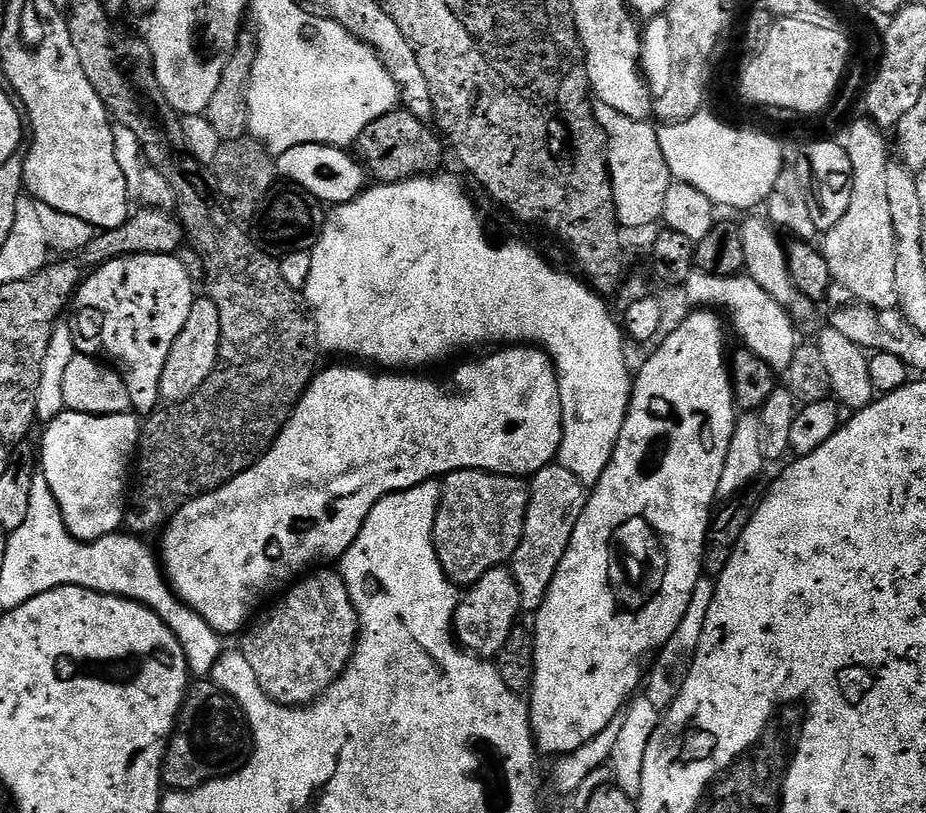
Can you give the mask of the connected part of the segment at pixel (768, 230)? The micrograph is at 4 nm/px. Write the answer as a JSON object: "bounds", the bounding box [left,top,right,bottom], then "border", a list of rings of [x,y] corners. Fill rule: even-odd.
{"bounds":[740,214,818,325],"border":[[[758,214],[749,215],[747,217],[749,220],[740,224],[740,254],[743,271],[754,282],[758,282],[758,286],[762,286],[762,290],[766,290],[766,294],[770,294],[770,298],[778,302],[778,306],[786,309],[797,325],[814,323],[816,308],[818,308],[817,301],[806,298],[794,286],[788,269],[788,253],[785,245],[783,243],[780,245],[781,237],[777,229],[763,215],[760,215],[761,217],[756,215]]]}

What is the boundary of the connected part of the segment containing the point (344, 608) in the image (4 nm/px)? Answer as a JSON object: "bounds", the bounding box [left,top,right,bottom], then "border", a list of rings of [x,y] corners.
{"bounds":[242,570,360,706],"border":[[[316,570],[297,579],[279,597],[281,600],[272,609],[243,633],[245,636],[242,651],[246,662],[250,662],[250,667],[254,669],[254,678],[258,678],[262,690],[266,690],[270,699],[280,704],[289,706],[311,704],[343,674],[356,649],[356,637],[360,635],[360,619],[354,602],[346,590],[344,577],[336,570],[324,571],[328,570]]]}

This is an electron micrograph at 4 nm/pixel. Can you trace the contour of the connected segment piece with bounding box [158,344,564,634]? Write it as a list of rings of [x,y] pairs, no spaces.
[[[527,344],[500,346],[489,352],[492,353],[482,357],[481,360],[468,360],[465,364],[458,365],[456,372],[450,373],[445,380],[440,381],[424,376],[428,374],[393,374],[388,370],[375,372],[371,367],[353,366],[348,362],[340,362],[344,364],[336,364],[333,368],[321,367],[313,376],[310,386],[304,391],[304,397],[298,402],[298,406],[292,412],[292,417],[286,422],[286,426],[280,431],[268,453],[254,466],[238,474],[238,478],[226,482],[226,486],[186,502],[186,506],[182,506],[178,514],[174,514],[164,525],[162,535],[159,537],[161,540],[160,548],[158,544],[158,559],[177,599],[186,607],[196,611],[219,634],[236,631],[239,633],[253,619],[252,611],[271,592],[279,593],[285,586],[303,577],[313,566],[327,565],[324,564],[327,560],[339,561],[340,557],[346,554],[346,550],[350,550],[370,510],[374,510],[374,506],[383,496],[410,490],[419,484],[439,481],[451,472],[457,472],[463,468],[473,468],[503,476],[528,478],[538,470],[542,470],[547,464],[553,463],[559,457],[560,443],[564,440],[564,411],[560,397],[560,379],[556,376],[556,367],[552,364],[552,357],[543,348]]]

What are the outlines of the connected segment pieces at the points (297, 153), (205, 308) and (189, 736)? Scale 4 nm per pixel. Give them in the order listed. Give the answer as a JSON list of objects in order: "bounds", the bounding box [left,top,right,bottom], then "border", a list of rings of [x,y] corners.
[{"bounds":[275,144,365,205],"border":[[[303,144],[290,146],[275,157],[276,175],[281,181],[291,182],[310,190],[325,205],[348,204],[365,191],[364,165],[351,151],[334,148],[330,144]]]},{"bounds":[161,294,222,405],"border":[[[207,294],[197,295],[190,306],[190,318],[186,318],[186,326],[182,326],[182,334],[178,334],[174,346],[170,346],[170,358],[166,358],[166,366],[162,369],[161,401],[169,405],[181,404],[200,389],[218,362],[221,338],[222,318],[218,316],[218,306],[214,306]]]},{"bounds":[163,679,252,792],"border":[[[197,679],[184,697],[184,707],[176,717],[176,727],[164,753],[163,783],[177,792],[189,792],[211,780],[221,780],[248,763],[252,745],[252,728],[242,706],[211,679]]]}]

